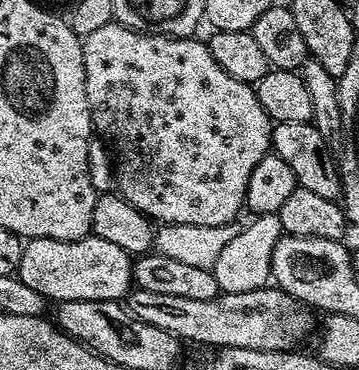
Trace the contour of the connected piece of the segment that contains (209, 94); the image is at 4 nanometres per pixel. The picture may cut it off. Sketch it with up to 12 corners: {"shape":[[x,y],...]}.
{"shape":[[208,42],[81,45],[115,187],[223,227],[275,124]]}

